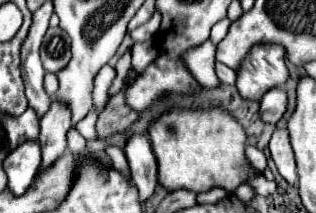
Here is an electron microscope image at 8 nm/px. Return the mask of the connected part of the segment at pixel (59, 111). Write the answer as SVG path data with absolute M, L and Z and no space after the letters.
M58 99L52 101L50 111L40 121L40 145L42 145L42 169L50 167L66 151L66 133L70 129L70 111Z

